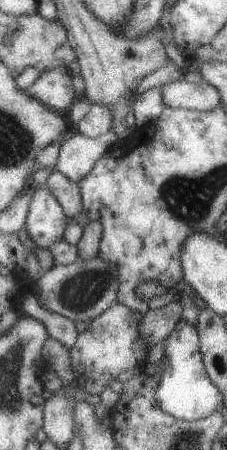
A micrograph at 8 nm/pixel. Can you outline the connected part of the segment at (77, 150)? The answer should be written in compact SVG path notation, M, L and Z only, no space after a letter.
M110 128L97 137L87 137L83 134L67 134L60 142L56 164L52 170L57 170L68 180L78 182L94 166L95 160L105 154L108 145L118 139Z

